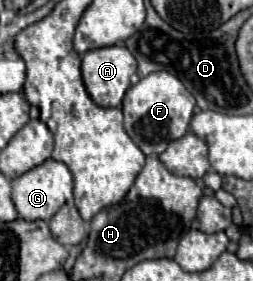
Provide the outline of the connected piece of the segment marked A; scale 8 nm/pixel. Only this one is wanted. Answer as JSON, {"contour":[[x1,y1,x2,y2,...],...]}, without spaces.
{"contour":[[124,45,92,49,82,57,84,87,100,107,120,107,134,73,136,59]]}

